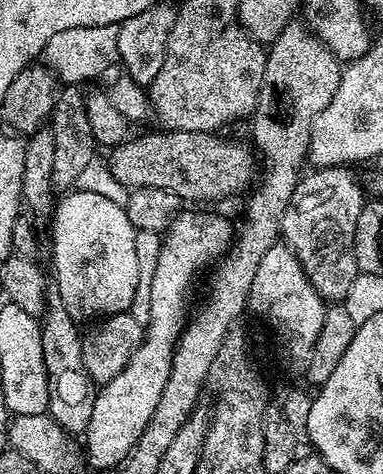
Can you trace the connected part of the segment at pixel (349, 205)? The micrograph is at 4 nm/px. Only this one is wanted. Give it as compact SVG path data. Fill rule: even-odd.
M350 167L315 168L304 175L295 186L295 193L289 206L283 212L281 236L288 248L293 250L297 262L302 266L307 280L317 290L317 294L327 302L339 302L346 297L349 286L353 286L356 276L360 275L355 261L355 231L357 218L365 203L365 188L355 181Z

